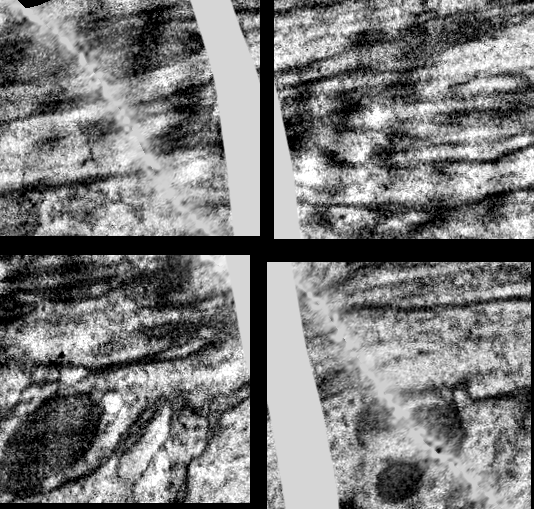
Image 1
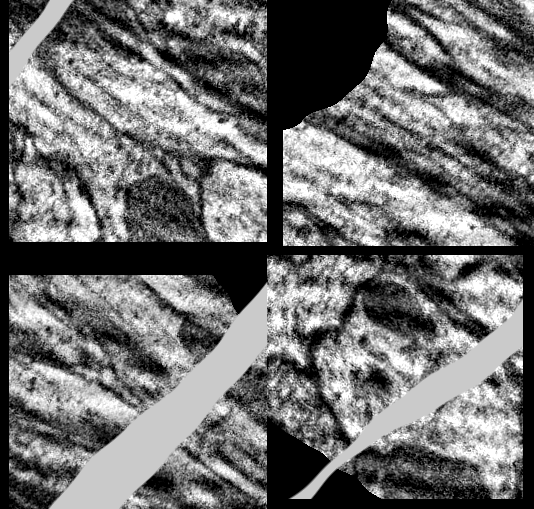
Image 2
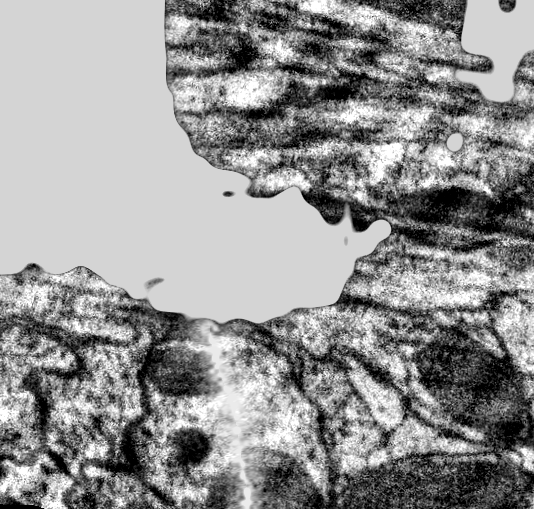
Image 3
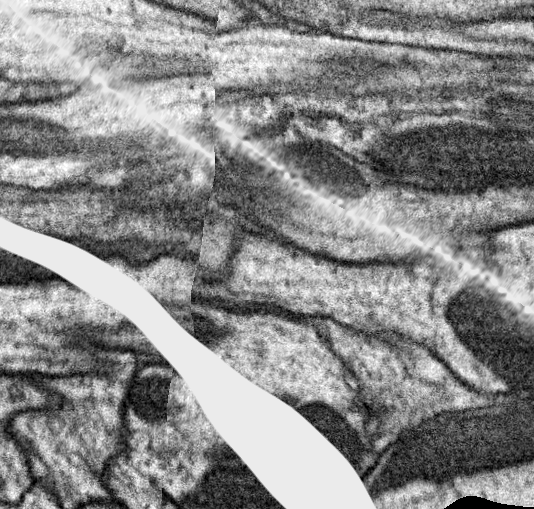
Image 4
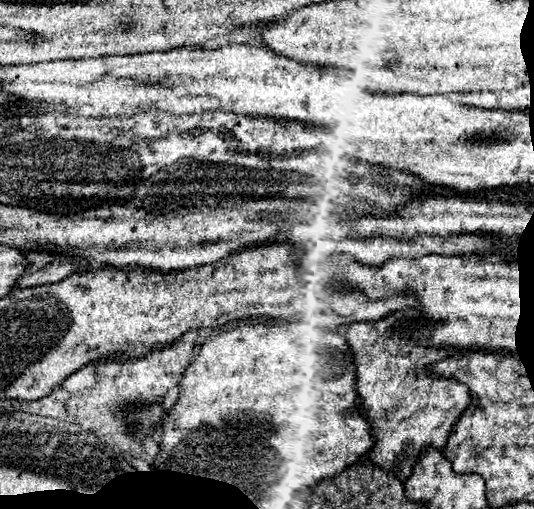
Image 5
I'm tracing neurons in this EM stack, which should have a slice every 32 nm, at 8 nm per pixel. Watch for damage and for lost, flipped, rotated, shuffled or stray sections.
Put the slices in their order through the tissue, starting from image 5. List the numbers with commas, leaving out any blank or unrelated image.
5, 4, 2, 3, 1

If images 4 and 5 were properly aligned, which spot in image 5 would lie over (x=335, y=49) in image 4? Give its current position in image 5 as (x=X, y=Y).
(x=175, y=64)

